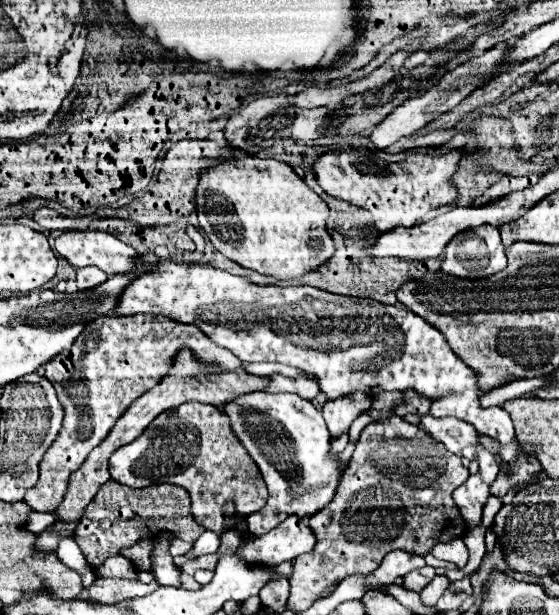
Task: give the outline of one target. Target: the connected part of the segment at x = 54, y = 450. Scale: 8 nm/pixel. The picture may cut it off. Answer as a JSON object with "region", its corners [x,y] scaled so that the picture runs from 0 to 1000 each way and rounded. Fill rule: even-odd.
{"region":[[[175,514],[156,527],[154,535],[165,532],[170,532],[172,548],[161,541],[156,553],[145,543],[125,567],[97,582],[113,587],[118,579],[132,579],[136,595],[98,595],[98,585],[81,592],[81,611],[102,634],[116,680],[106,709],[70,751],[73,771],[66,787],[45,803],[45,816],[66,833],[91,833],[113,816],[127,771],[148,754],[156,738],[191,712],[227,660],[274,631],[295,605],[302,605],[306,585],[317,579],[320,566],[338,566],[356,585],[385,592],[392,602],[420,602],[431,595],[431,585],[413,572],[392,566],[370,546],[356,546],[356,533],[349,527],[324,527],[295,514]]]}

